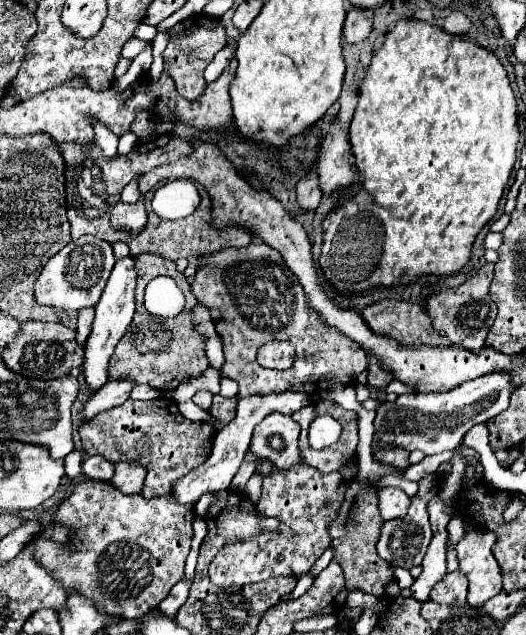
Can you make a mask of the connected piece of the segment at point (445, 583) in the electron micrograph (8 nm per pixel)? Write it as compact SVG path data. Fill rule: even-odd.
M461 571L447 573L433 589L431 589L431 601L441 605L465 605L467 597L467 577Z

